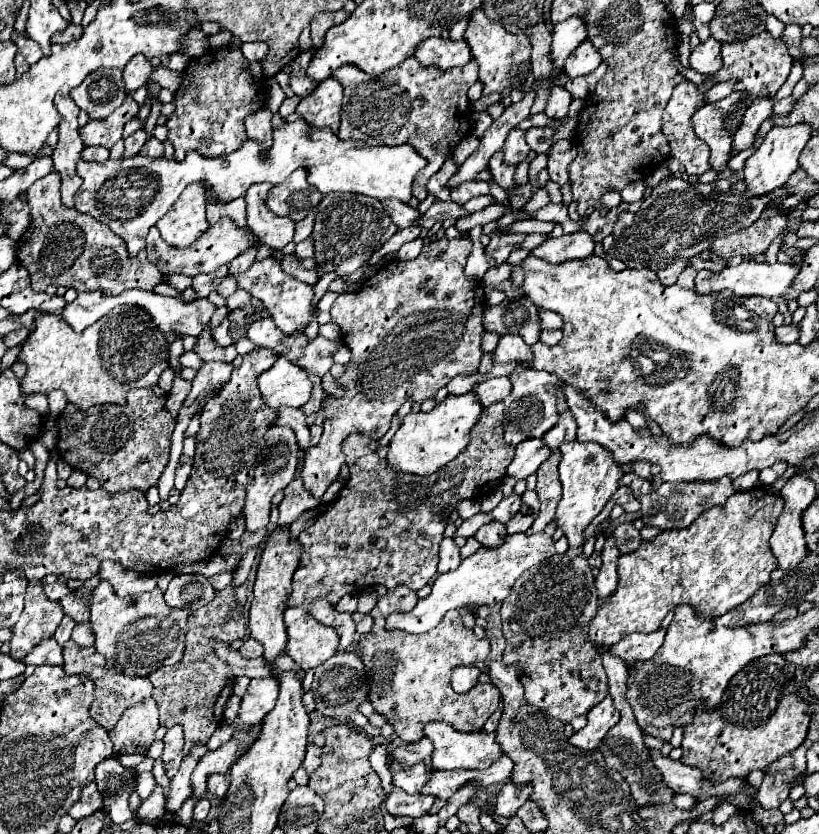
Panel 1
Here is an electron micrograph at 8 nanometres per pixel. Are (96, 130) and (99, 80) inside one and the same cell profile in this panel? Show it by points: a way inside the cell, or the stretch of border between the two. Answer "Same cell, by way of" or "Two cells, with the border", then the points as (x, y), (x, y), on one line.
Two cells, with the border (90, 120), (106, 119), (123, 104), (128, 94)

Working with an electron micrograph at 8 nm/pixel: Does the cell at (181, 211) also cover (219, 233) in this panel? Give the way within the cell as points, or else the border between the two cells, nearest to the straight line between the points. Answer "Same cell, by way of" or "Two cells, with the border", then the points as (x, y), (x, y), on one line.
Two cells, with the border (156, 226), (161, 237), (171, 247), (176, 247), (177, 249), (190, 247), (210, 226)

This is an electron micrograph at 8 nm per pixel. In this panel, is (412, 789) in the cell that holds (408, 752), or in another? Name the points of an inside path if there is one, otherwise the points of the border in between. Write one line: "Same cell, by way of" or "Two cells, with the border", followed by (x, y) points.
Two cells, with the border (392, 772), (402, 771), (403, 769), (406, 769), (407, 767), (412, 767), (413, 765), (420, 763), (421, 761), (424, 761), (427, 764)

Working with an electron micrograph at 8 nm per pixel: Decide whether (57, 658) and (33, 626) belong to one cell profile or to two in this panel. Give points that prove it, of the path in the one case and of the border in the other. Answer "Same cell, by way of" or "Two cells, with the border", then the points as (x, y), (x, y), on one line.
Two cells, with the border (23, 660), (39, 643), (53, 638)

